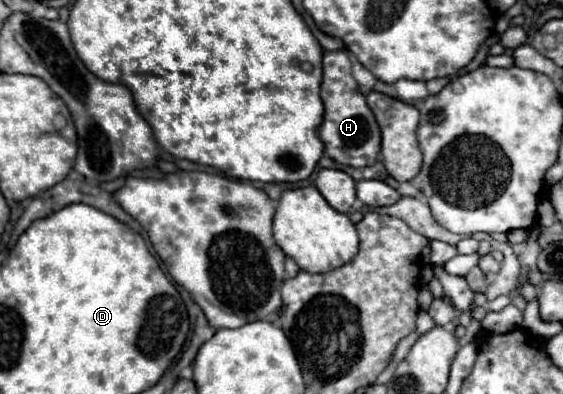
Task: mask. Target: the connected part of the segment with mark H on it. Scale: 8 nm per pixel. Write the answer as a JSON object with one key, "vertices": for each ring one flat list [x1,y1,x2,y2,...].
{"vertices":[[330,51,324,55,324,79,322,79,324,123,318,127,318,137,324,143,328,157,340,165,368,167,378,161,380,155,380,127,370,111,366,97,360,93,358,83,352,77,352,61,346,51]]}

